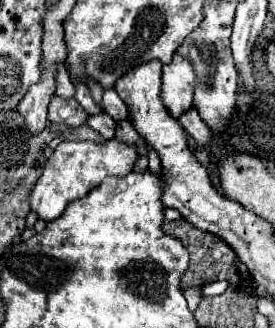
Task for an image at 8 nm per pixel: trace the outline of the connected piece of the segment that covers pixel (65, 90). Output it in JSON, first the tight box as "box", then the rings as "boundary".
{"box":[56,65,74,99],"boundary":[[[60,65],[56,73],[56,95],[63,99],[74,97],[74,85],[70,83],[70,77],[66,77],[64,65]]]}

